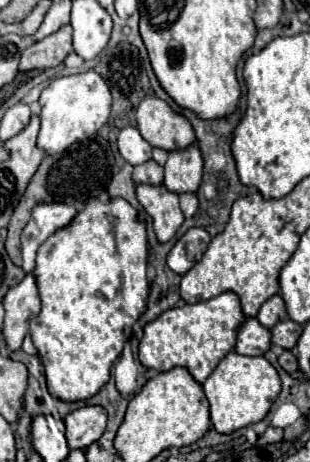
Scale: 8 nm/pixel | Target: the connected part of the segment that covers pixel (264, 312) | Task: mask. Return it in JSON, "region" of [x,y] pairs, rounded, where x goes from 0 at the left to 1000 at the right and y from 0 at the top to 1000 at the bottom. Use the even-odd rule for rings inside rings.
{"region":[[[887,636],[881,645],[868,645],[829,680],[829,693],[855,706],[855,710],[881,710],[894,697],[926,693],[926,675],[919,675],[919,654],[900,636]]]}

